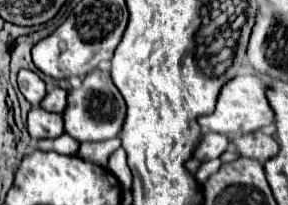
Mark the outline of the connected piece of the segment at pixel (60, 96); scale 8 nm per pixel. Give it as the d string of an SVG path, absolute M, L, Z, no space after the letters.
M54 88L52 92L48 92L46 94L46 98L42 100L42 108L44 110L50 110L50 112L64 112L64 106L68 106L66 104L66 90L62 90L62 88Z

